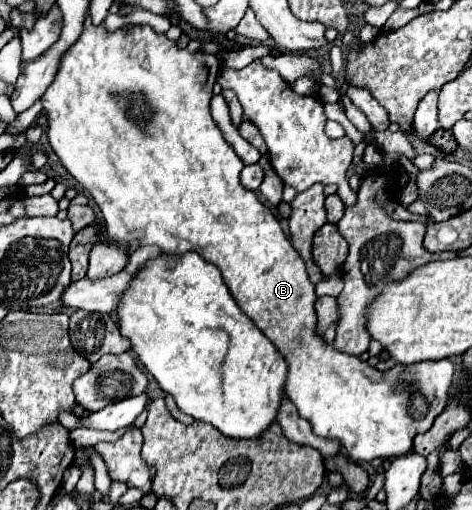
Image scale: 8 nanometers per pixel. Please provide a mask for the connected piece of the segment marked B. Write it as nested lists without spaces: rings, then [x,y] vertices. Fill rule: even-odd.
[[[87,16],[81,38],[65,52],[53,84],[41,98],[49,118],[49,144],[69,174],[89,190],[95,204],[101,208],[107,234],[117,246],[131,248],[133,242],[139,242],[139,248],[143,248],[153,244],[159,246],[163,254],[177,256],[195,250],[203,260],[221,270],[241,310],[249,314],[255,326],[285,354],[289,364],[287,398],[297,406],[299,416],[311,422],[317,436],[339,440],[353,462],[371,462],[373,458],[391,460],[413,452],[415,434],[427,432],[447,406],[447,394],[455,374],[453,360],[417,362],[411,366],[397,364],[393,370],[381,372],[359,356],[339,352],[333,344],[321,340],[315,332],[315,284],[307,276],[305,262],[295,252],[269,208],[259,202],[255,192],[241,186],[239,172],[245,164],[225,142],[209,114],[217,72],[217,56],[201,50],[181,50],[165,34],[155,34],[149,26],[131,26],[127,32],[117,30],[105,34],[105,26],[93,26]],[[113,92],[117,92],[117,96],[125,96],[125,92],[145,92],[145,96],[153,100],[157,120],[153,120],[153,128],[149,128],[145,136],[125,120],[125,112],[121,112],[121,104],[113,100]],[[395,384],[405,384],[405,388],[395,392]]]

